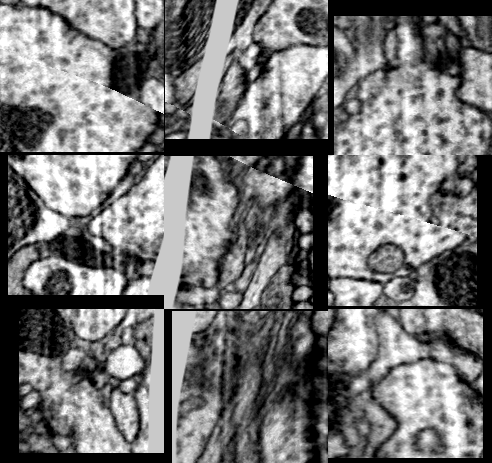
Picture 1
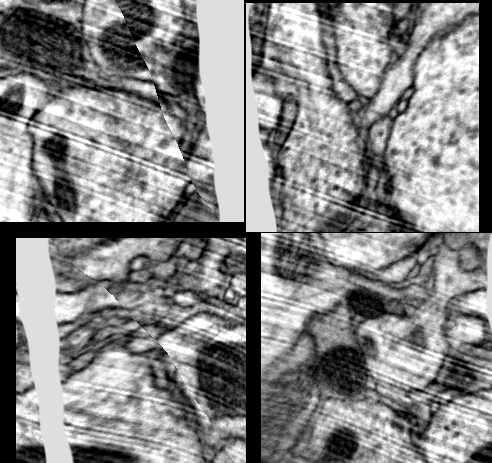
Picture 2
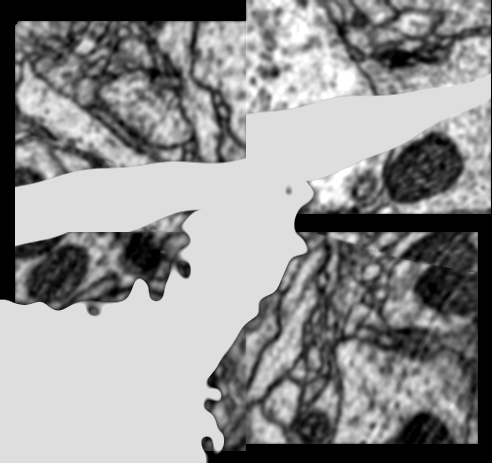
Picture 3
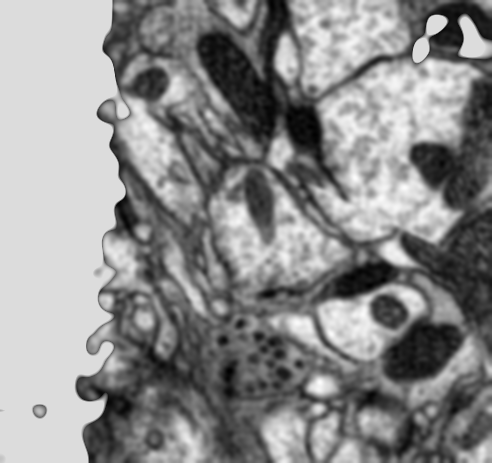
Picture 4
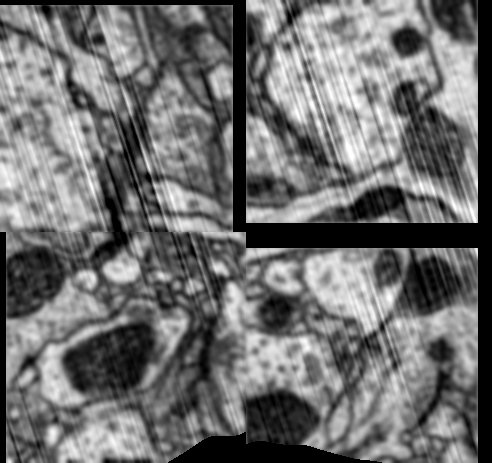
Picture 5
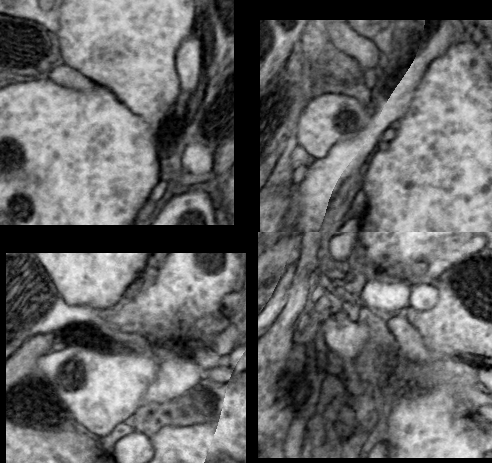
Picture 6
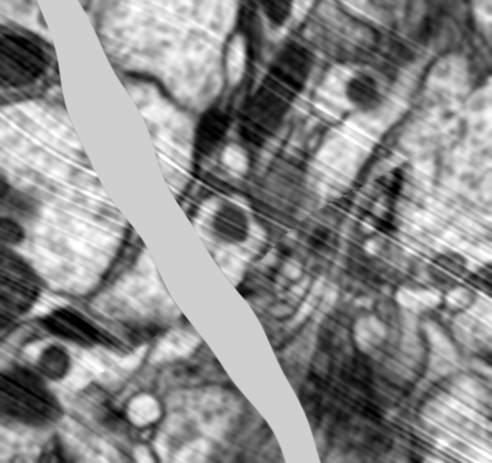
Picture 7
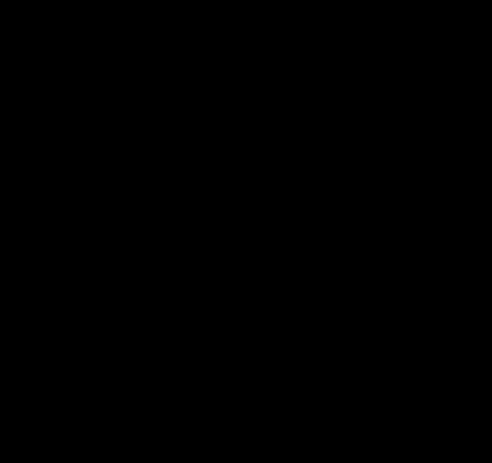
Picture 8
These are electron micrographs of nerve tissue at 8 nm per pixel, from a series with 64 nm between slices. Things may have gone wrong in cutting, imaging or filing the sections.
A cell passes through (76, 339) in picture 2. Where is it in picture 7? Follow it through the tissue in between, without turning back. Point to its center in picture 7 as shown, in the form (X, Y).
(297, 292)

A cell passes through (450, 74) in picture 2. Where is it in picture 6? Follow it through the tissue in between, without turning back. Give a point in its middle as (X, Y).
(448, 182)

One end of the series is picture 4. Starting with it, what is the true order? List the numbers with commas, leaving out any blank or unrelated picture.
4, 1, 7, 6, 5, 3, 2

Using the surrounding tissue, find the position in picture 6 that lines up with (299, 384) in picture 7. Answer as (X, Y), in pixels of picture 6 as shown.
(273, 379)

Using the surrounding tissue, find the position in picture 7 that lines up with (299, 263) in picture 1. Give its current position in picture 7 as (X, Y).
(361, 269)

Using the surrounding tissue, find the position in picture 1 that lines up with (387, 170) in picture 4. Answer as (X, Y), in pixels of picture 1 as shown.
(80, 135)

